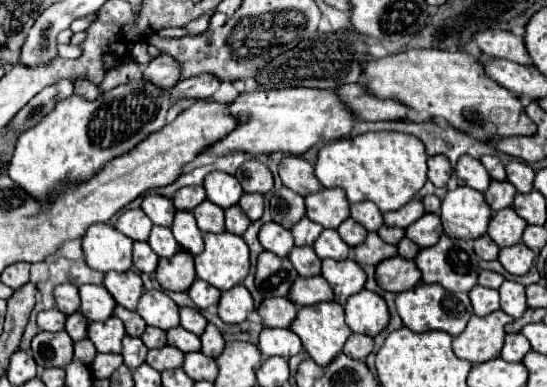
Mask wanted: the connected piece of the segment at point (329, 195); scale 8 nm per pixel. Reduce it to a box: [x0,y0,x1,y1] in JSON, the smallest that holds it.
[305,188,349,228]

